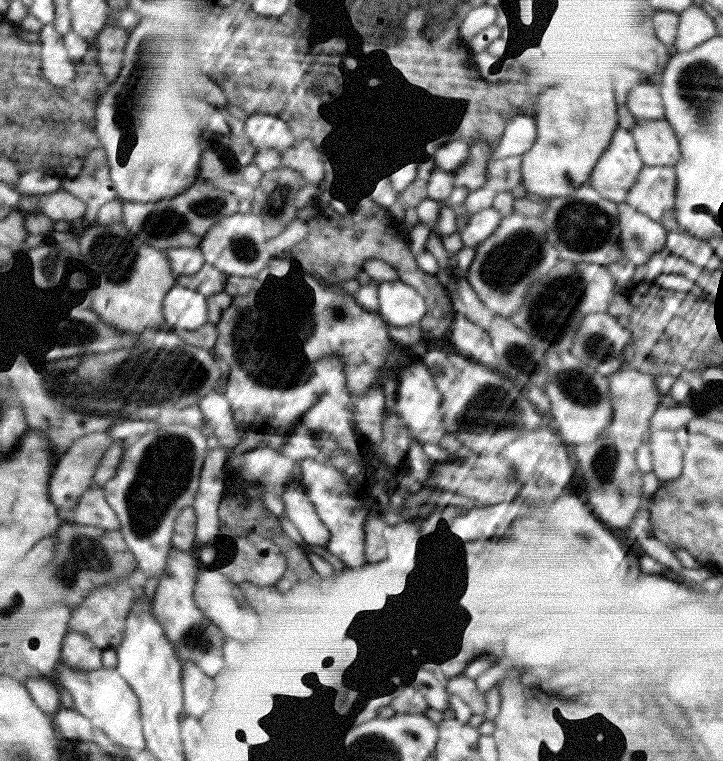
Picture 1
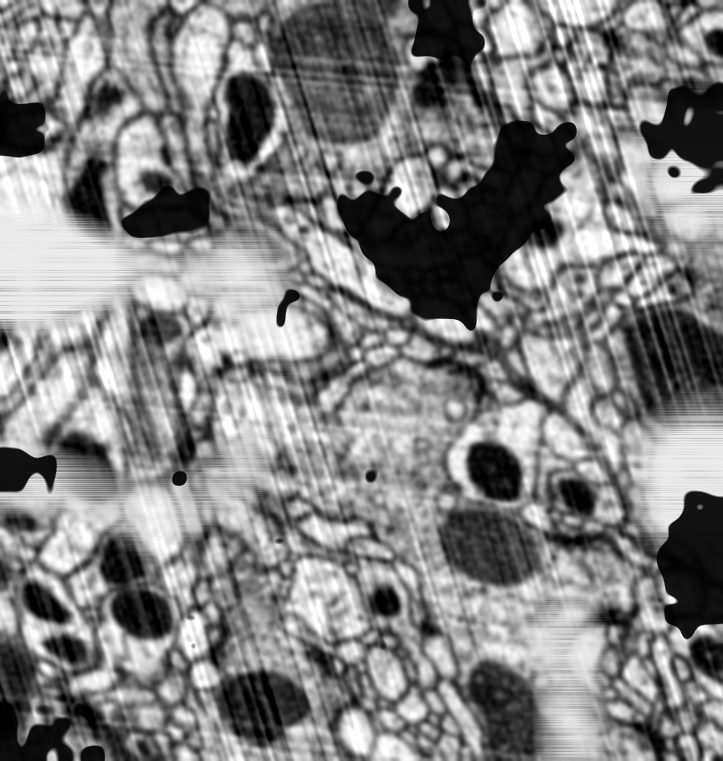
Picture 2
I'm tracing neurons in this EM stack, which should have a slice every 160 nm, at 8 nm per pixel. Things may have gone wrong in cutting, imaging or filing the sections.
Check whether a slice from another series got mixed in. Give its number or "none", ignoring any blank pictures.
none

